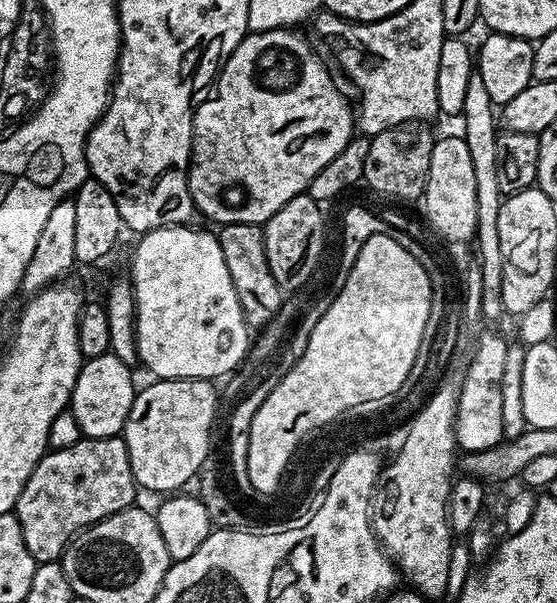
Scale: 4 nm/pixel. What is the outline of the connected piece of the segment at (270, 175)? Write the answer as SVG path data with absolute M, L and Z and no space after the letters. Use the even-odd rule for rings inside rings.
M282 28L248 32L246 37L231 54L219 71L213 86L213 95L195 108L195 118L191 128L191 165L197 169L207 169L211 175L211 187L223 185L223 195L217 203L211 203L208 222L216 226L233 223L249 223L264 226L289 199L300 196L310 186L313 175L346 147L356 132L357 117L353 105L343 98L341 90L335 86L329 70L323 61L311 50L311 45L294 28ZM223 143L223 175L215 169L215 155Z

